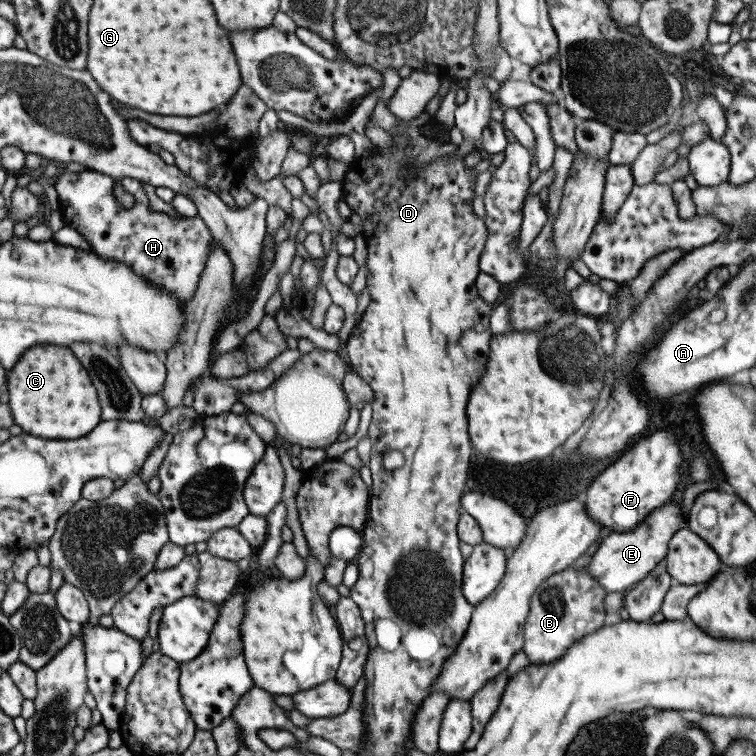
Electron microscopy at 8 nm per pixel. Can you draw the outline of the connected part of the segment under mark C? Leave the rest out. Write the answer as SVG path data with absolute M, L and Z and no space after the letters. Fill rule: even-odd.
M43 344L43 348L29 348L19 362L13 366L13 370L7 374L7 394L9 394L9 408L13 422L27 434L47 440L73 440L85 436L100 422L101 410L97 394L93 384L89 382L89 376L85 374L85 368L75 360L69 348L55 346L55 344Z

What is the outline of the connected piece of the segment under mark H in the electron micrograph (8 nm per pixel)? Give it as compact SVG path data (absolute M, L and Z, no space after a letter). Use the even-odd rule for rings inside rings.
M89 170L75 173L65 171L52 182L58 196L58 210L64 220L64 225L78 232L99 258L114 260L132 268L135 275L151 282L153 287L173 293L179 302L187 302L193 298L193 292L197 291L201 271L206 267L210 240L212 240L209 229L197 215L175 219L167 213L151 210L141 183L131 177L111 178L100 172ZM115 185L119 185L133 197L132 205L128 209L124 209L113 196Z

